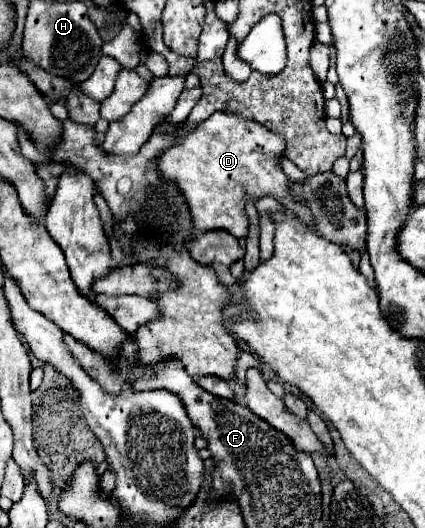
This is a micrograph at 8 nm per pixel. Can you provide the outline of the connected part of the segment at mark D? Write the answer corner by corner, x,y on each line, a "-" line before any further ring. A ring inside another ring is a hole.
214,113
200,123
190,135
178,139
158,159
162,177
178,183
182,195
188,199
194,227
200,233
228,231
242,239
248,235
246,199
260,199
270,195
278,199
288,211
292,211
306,225
314,225
310,207
294,199
288,177
280,167
280,159
286,151
286,139
272,133
256,121
244,121
234,113

